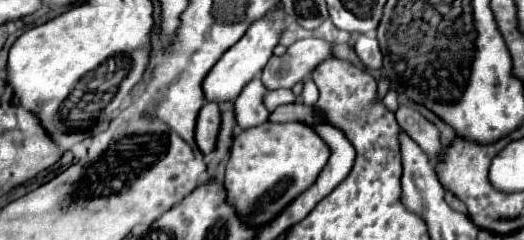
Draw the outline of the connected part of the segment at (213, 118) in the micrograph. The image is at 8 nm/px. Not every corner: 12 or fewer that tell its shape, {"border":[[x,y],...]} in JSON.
{"border":[[204,104],[196,124],[196,144],[214,150],[222,114],[218,104]]}

